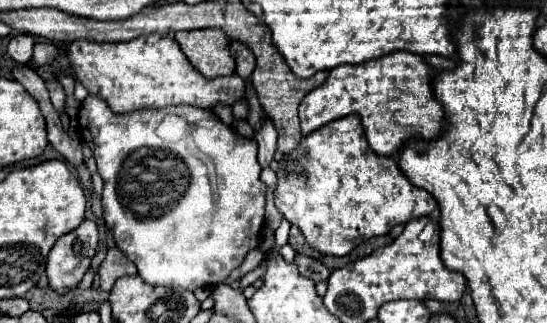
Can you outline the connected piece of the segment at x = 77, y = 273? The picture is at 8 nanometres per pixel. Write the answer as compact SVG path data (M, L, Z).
M84 220L76 230L60 236L46 260L46 276L50 288L64 294L78 286L86 274L98 248L98 228L92 220Z

